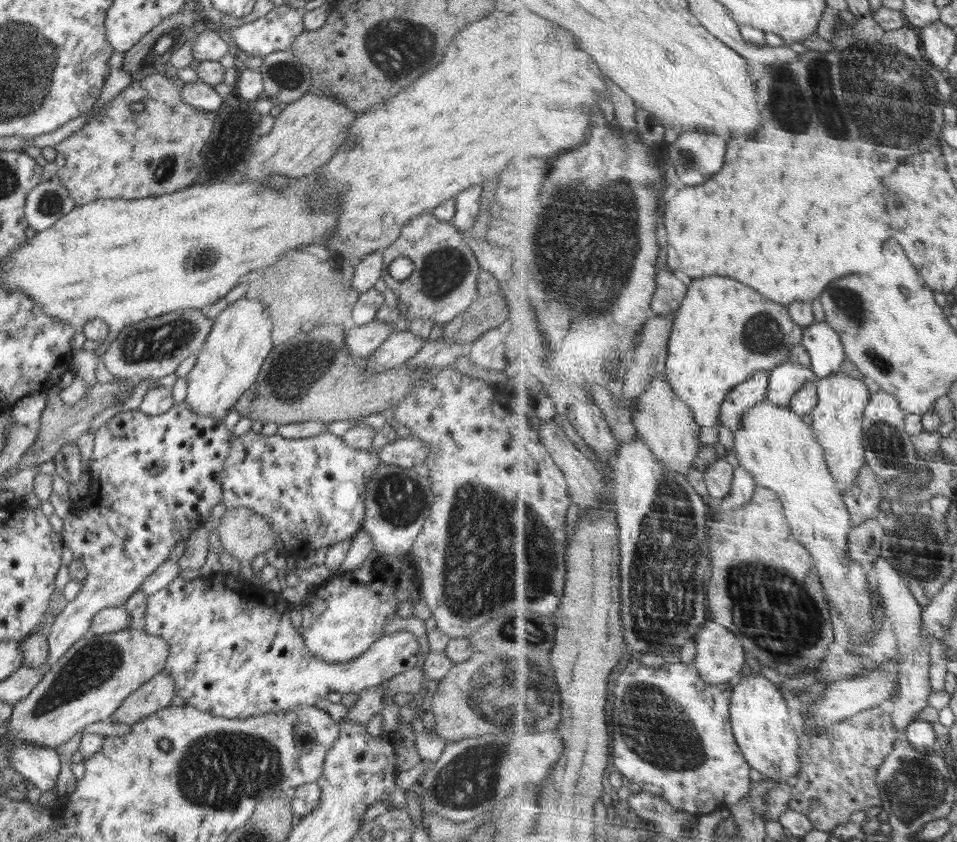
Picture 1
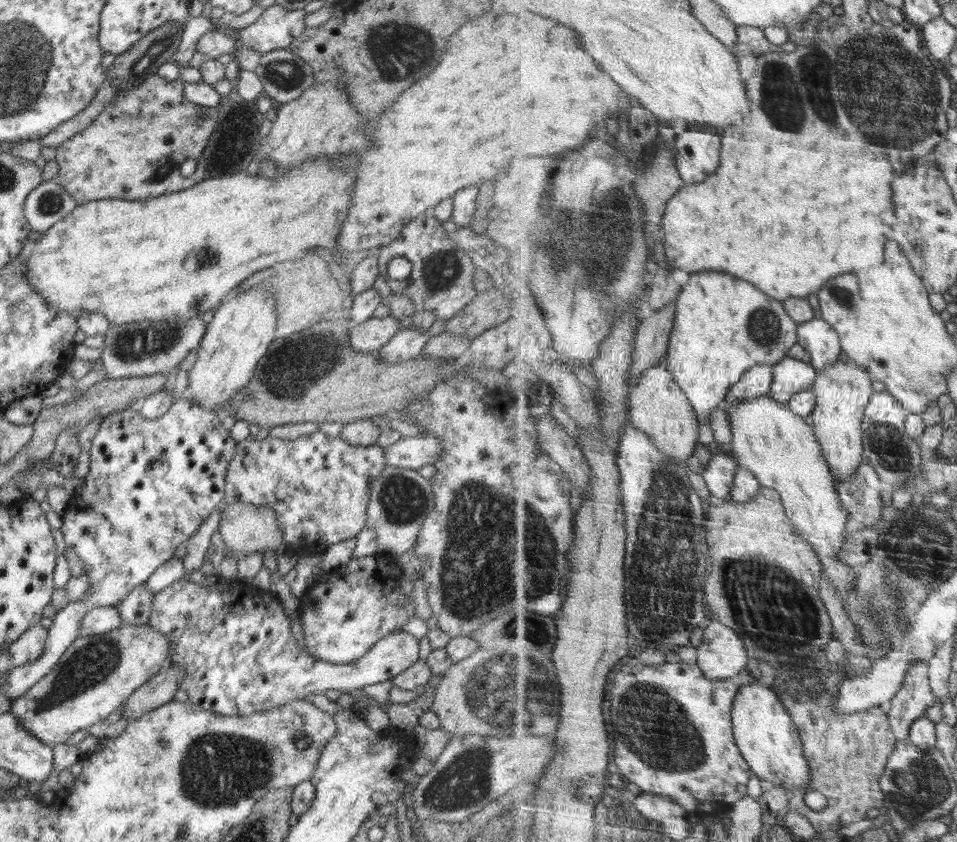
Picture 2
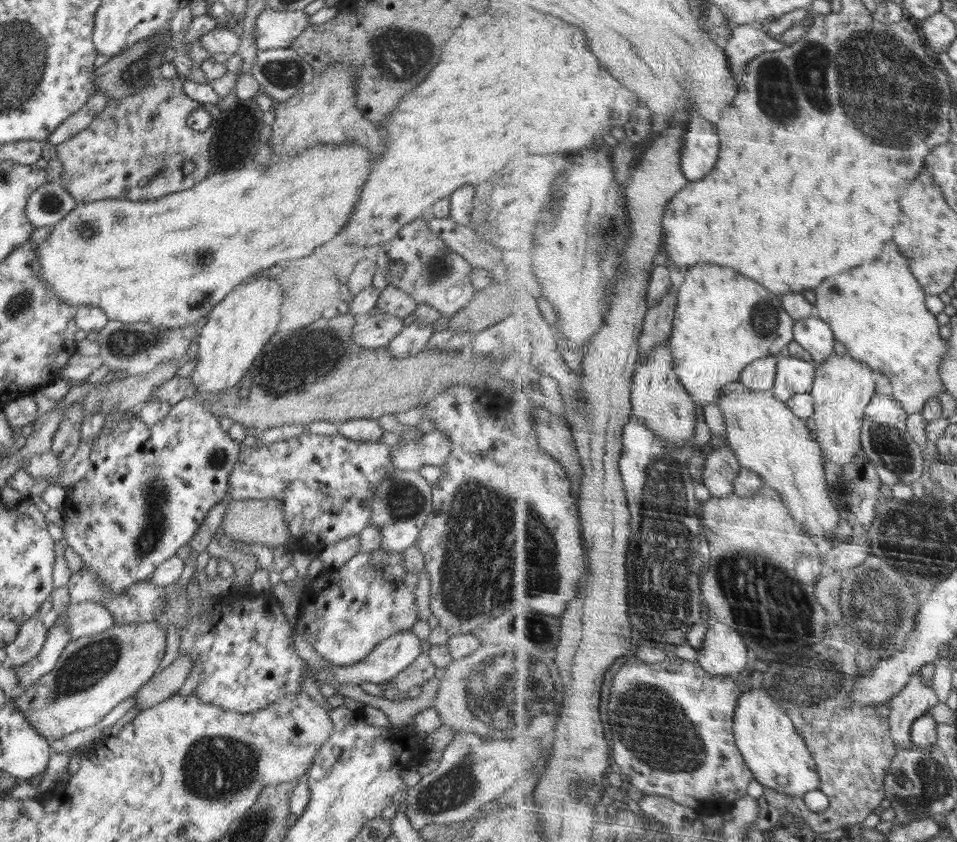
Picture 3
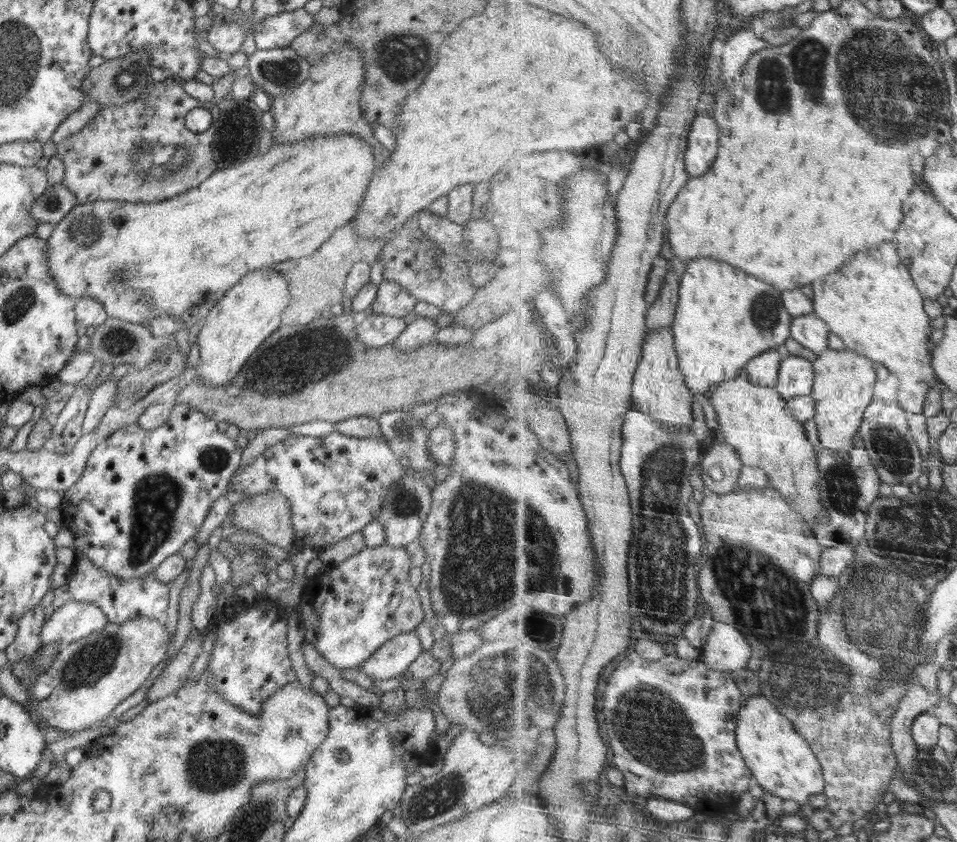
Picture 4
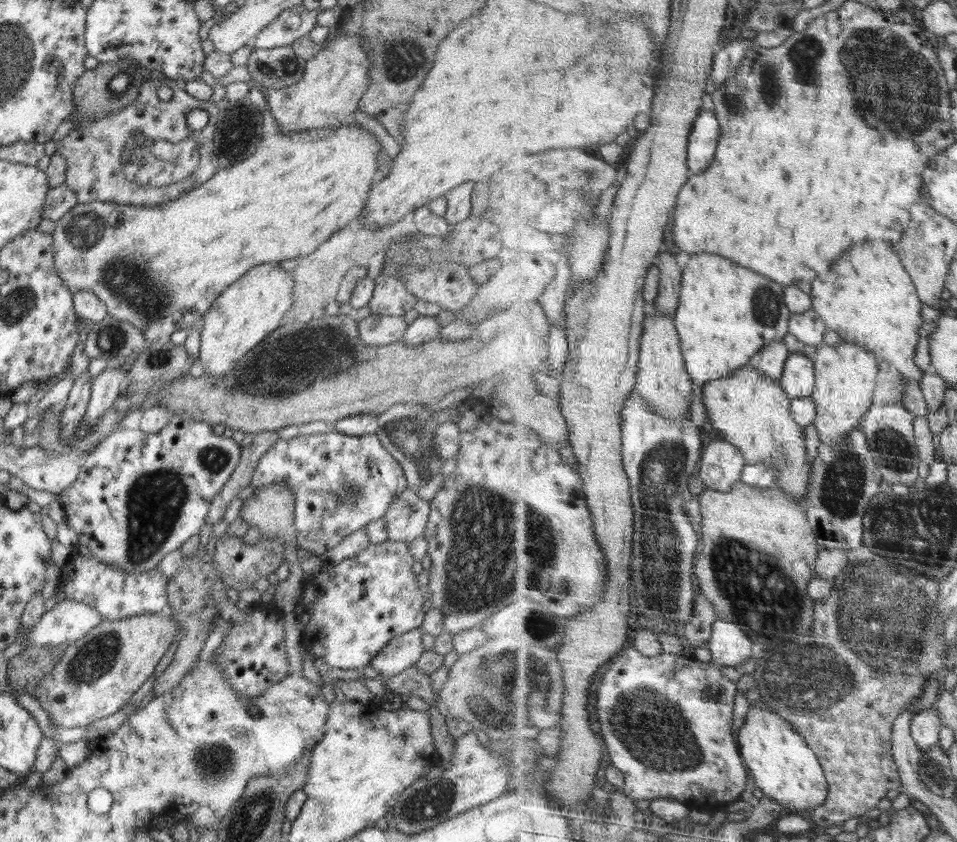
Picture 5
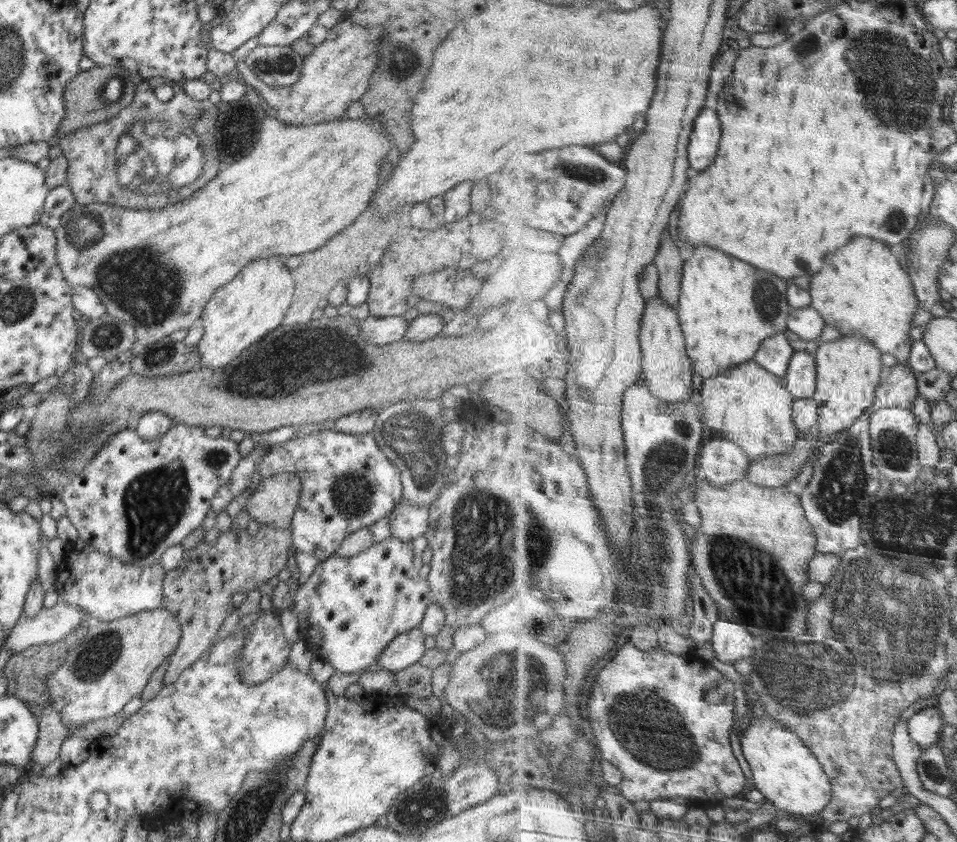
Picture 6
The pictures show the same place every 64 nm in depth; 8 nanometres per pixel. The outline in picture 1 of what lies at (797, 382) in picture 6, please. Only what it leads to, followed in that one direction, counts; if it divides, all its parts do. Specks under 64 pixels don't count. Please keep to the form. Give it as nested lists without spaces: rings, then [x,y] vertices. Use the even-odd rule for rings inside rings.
[[[789,361],[772,371],[768,399],[778,406],[790,407],[796,393],[806,383],[818,379],[812,368]]]

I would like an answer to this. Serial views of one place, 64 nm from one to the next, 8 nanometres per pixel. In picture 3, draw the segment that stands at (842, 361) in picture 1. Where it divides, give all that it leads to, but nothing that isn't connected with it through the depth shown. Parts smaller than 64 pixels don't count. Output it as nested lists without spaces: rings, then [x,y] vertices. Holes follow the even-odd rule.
[[[818,314],[797,320],[794,334],[795,340],[812,352],[816,366],[825,364],[836,352],[836,333],[832,325]]]

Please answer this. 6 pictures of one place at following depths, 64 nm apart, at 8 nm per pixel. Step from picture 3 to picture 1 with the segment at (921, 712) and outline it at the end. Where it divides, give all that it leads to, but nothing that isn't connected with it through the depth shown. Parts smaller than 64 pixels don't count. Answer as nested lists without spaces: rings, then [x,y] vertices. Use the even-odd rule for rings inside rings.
[[[885,552],[877,559],[872,567],[873,578],[876,588],[879,588],[879,596],[882,597],[882,604],[886,608],[886,616],[890,627],[900,634],[900,685],[901,696],[894,699],[894,712],[890,715],[894,724],[900,732],[907,734],[908,726],[918,718],[918,713],[924,707],[930,706],[930,696],[934,690],[931,683],[932,670],[932,644],[924,635],[925,619],[922,603],[912,593],[910,586],[900,572],[895,571],[889,558],[885,558]]]

